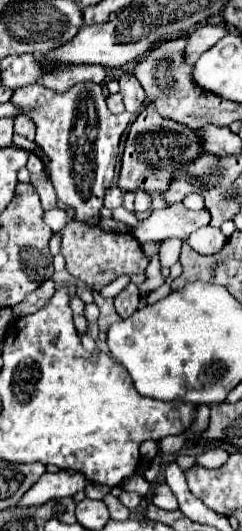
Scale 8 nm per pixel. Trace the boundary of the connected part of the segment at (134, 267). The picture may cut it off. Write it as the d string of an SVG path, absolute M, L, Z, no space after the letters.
M77 221L67 223L61 231L57 231L57 235L61 239L61 255L65 257L67 271L93 291L101 291L107 283L111 283L123 273L145 273L149 265L149 259L145 257L135 237L105 233L101 227L87 227L79 225Z

